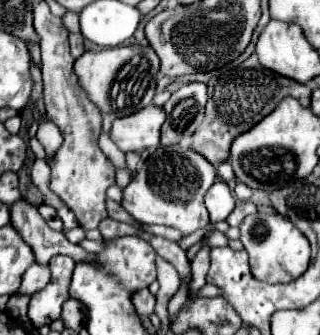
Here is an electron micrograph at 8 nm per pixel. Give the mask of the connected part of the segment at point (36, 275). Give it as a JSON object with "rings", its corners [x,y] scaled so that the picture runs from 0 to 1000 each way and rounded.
{"rings":[[[103,785],[78,821],[72,821],[72,845],[53,869],[53,881],[103,881],[116,863],[134,863],[134,845],[147,833],[147,797],[122,797],[116,785]]]}

